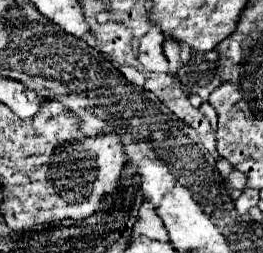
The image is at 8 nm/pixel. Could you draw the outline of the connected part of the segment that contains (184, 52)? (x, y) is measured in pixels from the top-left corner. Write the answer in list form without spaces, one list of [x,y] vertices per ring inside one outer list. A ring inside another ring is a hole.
[[[166,37],[166,39],[164,39],[164,55],[166,55],[168,63],[170,63],[168,73],[172,73],[172,75],[176,77],[176,69],[180,69],[182,63],[190,59],[190,49],[188,49],[186,45],[178,45],[174,39],[170,41],[170,39]]]

